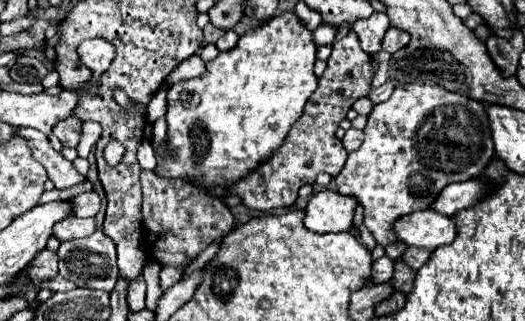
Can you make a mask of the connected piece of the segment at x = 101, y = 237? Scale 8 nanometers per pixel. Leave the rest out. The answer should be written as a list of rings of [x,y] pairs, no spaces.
[[[95,231],[91,237],[77,239],[77,241],[63,241],[59,251],[59,275],[73,281],[77,287],[89,287],[89,289],[101,289],[101,291],[113,291],[117,283],[117,255],[113,241],[103,233]]]

